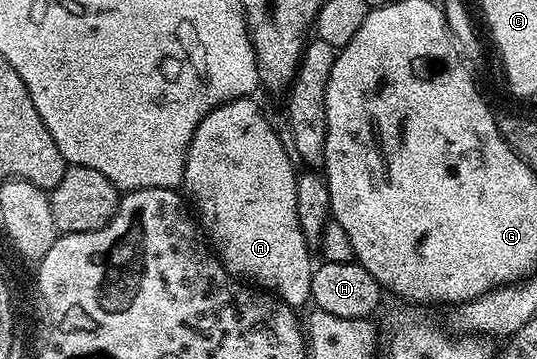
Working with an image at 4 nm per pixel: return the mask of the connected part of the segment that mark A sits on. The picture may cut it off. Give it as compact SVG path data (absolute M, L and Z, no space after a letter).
M253 97L232 99L229 103L213 107L211 113L199 121L185 154L183 187L187 195L189 190L188 198L191 203L193 198L196 218L212 250L225 266L226 273L238 281L276 295L289 307L301 309L311 299L315 262L309 256L311 245L303 237L303 229L299 229L299 209L295 205L299 171L289 160L291 151L286 140L277 136L276 129L269 124L268 117L261 112L255 100Z

